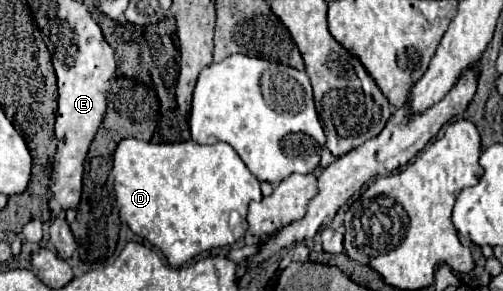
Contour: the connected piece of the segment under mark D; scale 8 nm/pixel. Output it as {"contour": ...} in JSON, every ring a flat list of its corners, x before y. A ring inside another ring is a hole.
{"contour":[[123,139,113,155,113,177,115,177,115,199,117,199,117,207,119,207,119,215,127,221,129,229,143,237,145,241,149,241,155,249,159,249,167,263,171,267,181,267,183,263,191,261,195,255,199,255,201,251,207,249,215,249,215,247,223,247,223,245,231,245,237,239,241,239,248,228,246,221,248,205,251,201,261,201,261,189,259,189,259,179,247,169,247,165,241,161,241,157,235,153,235,149,227,143,213,143,213,145,199,145,195,141,182,141,179,143,147,143,147,141,139,141,139,139]]}

